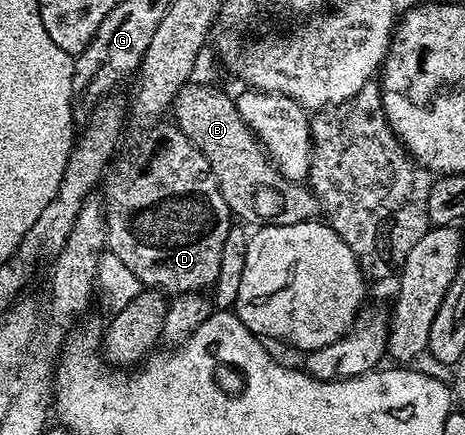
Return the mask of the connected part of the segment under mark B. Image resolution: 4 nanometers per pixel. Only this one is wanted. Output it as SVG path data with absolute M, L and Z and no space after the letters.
M189 83L178 91L170 106L176 128L206 155L210 171L226 199L233 218L253 221L259 227L269 223L302 223L321 212L320 200L307 184L288 181L277 170L255 131L238 115L235 100L208 85Z

